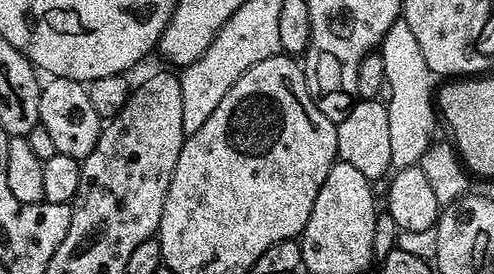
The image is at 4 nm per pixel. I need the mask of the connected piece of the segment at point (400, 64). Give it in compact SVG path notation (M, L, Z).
M401 18L396 20L390 30L386 30L384 39L378 45L378 55L382 58L382 66L386 66L384 82L390 83L392 97L388 102L390 118L390 158L392 168L417 167L426 154L426 150L434 142L432 136L438 124L438 108L434 103L434 74L426 66L426 58L422 58L422 49L418 47L410 26Z

